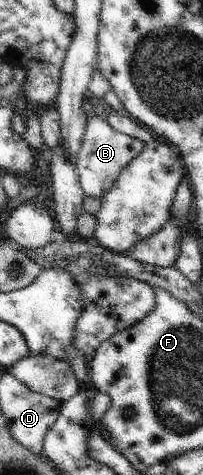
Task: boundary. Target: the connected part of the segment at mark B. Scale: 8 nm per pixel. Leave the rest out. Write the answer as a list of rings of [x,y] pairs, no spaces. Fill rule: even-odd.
[[[102,110],[101,113],[92,112],[88,115],[81,144],[82,148],[79,150],[75,161],[75,174],[82,187],[83,196],[90,196],[90,198],[104,197],[124,167],[138,158],[145,145],[141,140],[115,131],[107,122],[107,115]]]

